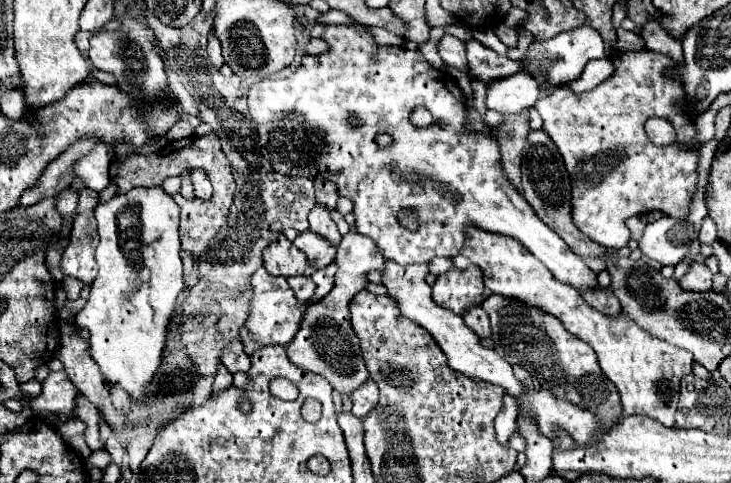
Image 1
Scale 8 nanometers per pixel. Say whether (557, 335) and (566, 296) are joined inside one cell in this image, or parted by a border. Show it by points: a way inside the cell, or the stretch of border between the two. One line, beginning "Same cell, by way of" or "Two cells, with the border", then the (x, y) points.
Two cells, with the border (524, 305), (530, 309), (541, 310), (542, 313), (558, 318), (563, 323), (567, 332), (589, 344), (594, 351)

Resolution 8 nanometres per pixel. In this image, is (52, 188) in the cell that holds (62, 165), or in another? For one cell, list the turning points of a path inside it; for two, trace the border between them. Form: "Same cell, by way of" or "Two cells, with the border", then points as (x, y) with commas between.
Same cell, by way of (49, 174)

